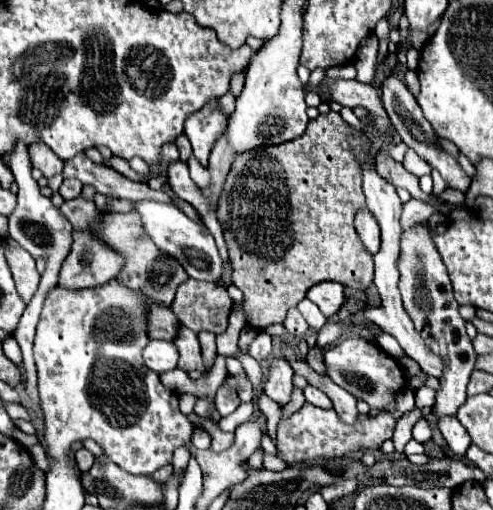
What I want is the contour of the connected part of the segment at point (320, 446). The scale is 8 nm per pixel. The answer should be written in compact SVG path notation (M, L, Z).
M408 386L398 394L392 410L358 414L358 420L354 424L334 420L336 414L332 410L324 410L306 402L298 412L290 416L290 420L278 422L276 456L282 462L286 462L286 466L294 464L314 466L318 460L340 460L360 450L378 450L386 440L392 438L396 422L410 410L414 410L414 392Z

